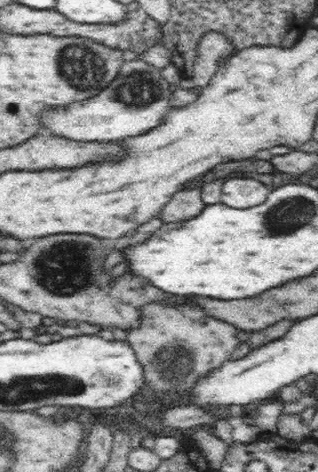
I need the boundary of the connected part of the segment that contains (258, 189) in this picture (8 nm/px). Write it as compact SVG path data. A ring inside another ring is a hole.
M231 176L223 180L220 198L222 204L243 209L263 204L269 194L269 186L257 178Z

